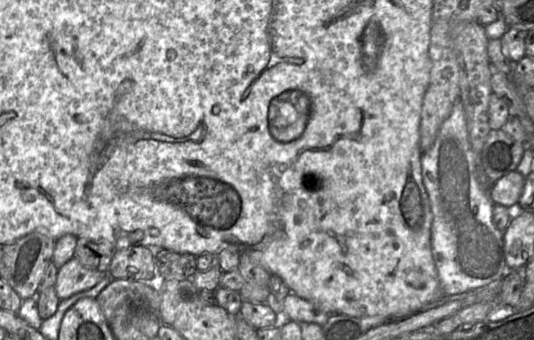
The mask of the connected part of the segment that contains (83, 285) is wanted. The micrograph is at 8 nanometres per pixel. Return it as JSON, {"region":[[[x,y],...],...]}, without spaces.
{"region":[[[74,256],[58,269],[55,285],[59,300],[64,300],[82,291],[93,288],[100,283],[108,272],[84,267]]]}

